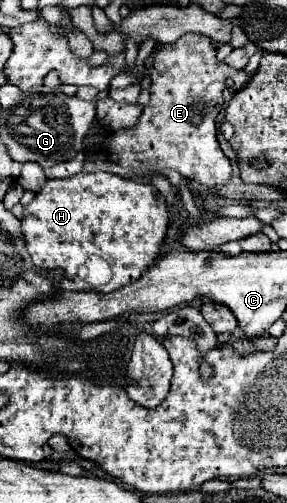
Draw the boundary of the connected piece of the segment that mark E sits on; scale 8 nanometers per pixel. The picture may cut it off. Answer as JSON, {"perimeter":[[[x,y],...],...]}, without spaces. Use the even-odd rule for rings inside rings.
{"perimeter":[[[184,34],[174,44],[166,44],[166,46],[158,44],[154,48],[154,60],[152,60],[152,68],[148,74],[152,80],[150,102],[148,106],[144,106],[136,126],[110,132],[104,144],[108,160],[124,168],[150,168],[150,170],[172,168],[172,170],[178,170],[182,176],[196,180],[204,186],[228,184],[232,176],[232,168],[230,168],[230,160],[224,156],[220,142],[216,138],[218,134],[216,118],[224,104],[222,92],[226,88],[226,78],[232,74],[234,74],[232,66],[228,66],[226,62],[218,62],[216,46],[208,40],[208,36]]]}

